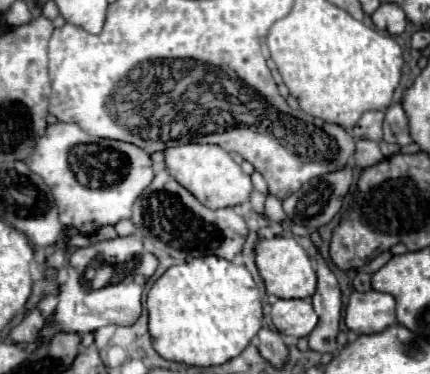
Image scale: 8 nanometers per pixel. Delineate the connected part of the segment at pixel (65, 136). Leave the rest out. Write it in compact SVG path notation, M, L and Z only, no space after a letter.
M66 122L50 124L24 162L44 178L58 206L60 222L76 226L84 236L94 234L106 224L114 226L118 220L130 218L132 204L154 178L152 160L142 148L88 136L80 126Z

